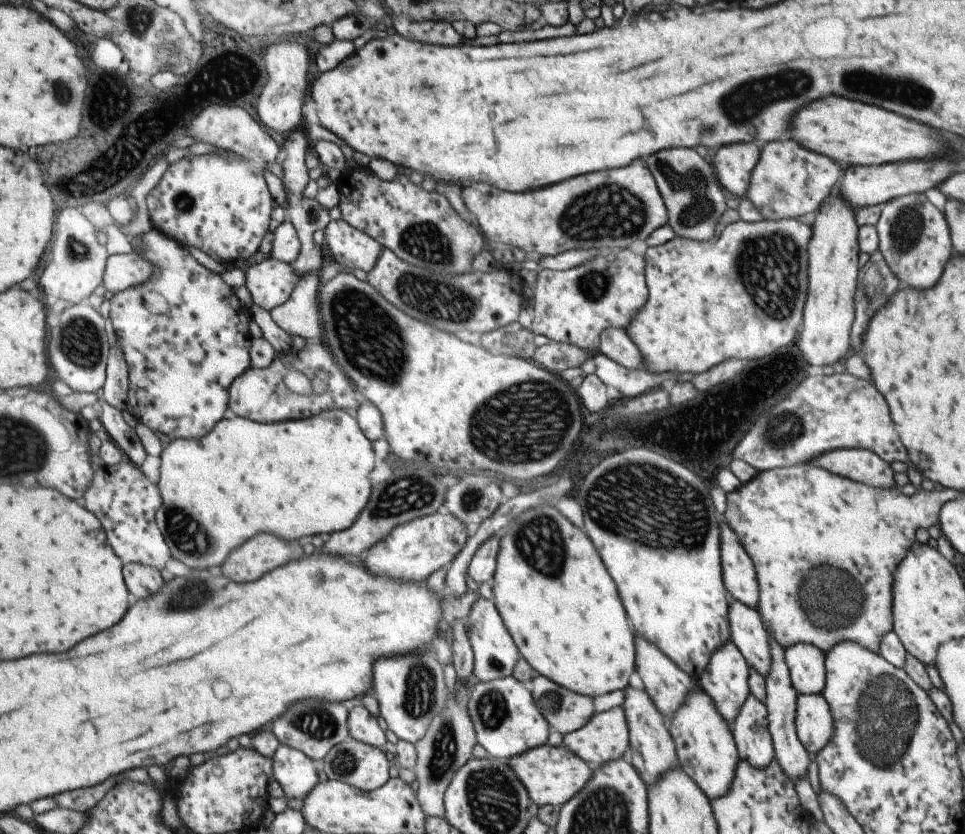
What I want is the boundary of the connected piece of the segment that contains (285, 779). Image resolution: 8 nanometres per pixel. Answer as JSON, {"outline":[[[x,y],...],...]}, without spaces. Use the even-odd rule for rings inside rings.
{"outline":[[[279,745],[274,755],[274,778],[281,785],[288,799],[299,798],[302,801],[317,786],[321,764],[314,761],[305,751],[289,745]]]}

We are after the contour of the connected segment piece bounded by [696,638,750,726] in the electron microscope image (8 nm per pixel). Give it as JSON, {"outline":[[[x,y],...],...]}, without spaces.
{"outline":[[[725,641],[718,649],[712,652],[708,658],[706,668],[698,675],[697,684],[701,687],[714,702],[716,711],[726,720],[730,726],[735,718],[743,701],[750,693],[748,691],[748,664],[743,655],[736,649],[736,646],[730,641]]]}

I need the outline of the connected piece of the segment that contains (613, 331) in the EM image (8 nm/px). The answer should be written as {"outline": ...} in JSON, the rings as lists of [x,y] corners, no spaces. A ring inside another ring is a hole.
{"outline":[[[611,327],[602,333],[599,350],[628,369],[646,370],[645,358],[625,329]]]}

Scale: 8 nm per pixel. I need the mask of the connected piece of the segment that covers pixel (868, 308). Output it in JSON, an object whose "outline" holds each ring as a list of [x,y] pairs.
{"outline":[[[879,249],[872,252],[867,262],[858,268],[854,292],[854,319],[850,328],[851,352],[857,353],[860,336],[871,314],[881,308],[899,286],[901,284],[898,278],[887,266]]]}

